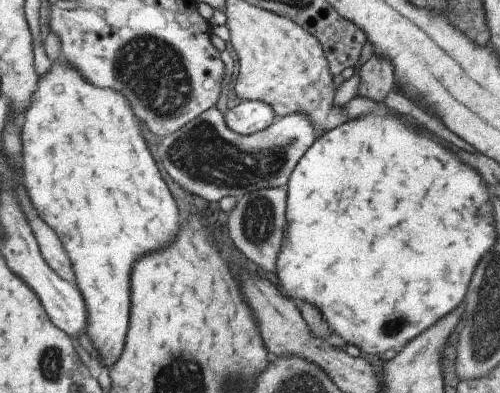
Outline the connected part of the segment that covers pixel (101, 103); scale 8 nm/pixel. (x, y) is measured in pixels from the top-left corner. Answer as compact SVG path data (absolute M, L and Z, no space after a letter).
M62 58L53 61L48 72L37 79L35 93L31 95L29 107L23 111L20 124L21 165L23 165L23 187L25 187L25 193L29 197L31 207L35 209L34 212L55 233L67 254L75 276L73 285L79 290L86 311L84 333L89 337L93 347L96 349L100 365L105 365L108 369L117 361L124 346L130 312L130 273L132 265L139 258L151 253L151 251L158 252L159 249L167 247L175 239L179 228L175 201L169 194L167 185L161 178L156 163L151 157L140 132L139 119L133 115L133 111L131 111L127 99L123 97L123 93L117 93L117 91L109 88L92 86L69 63L65 63Z

